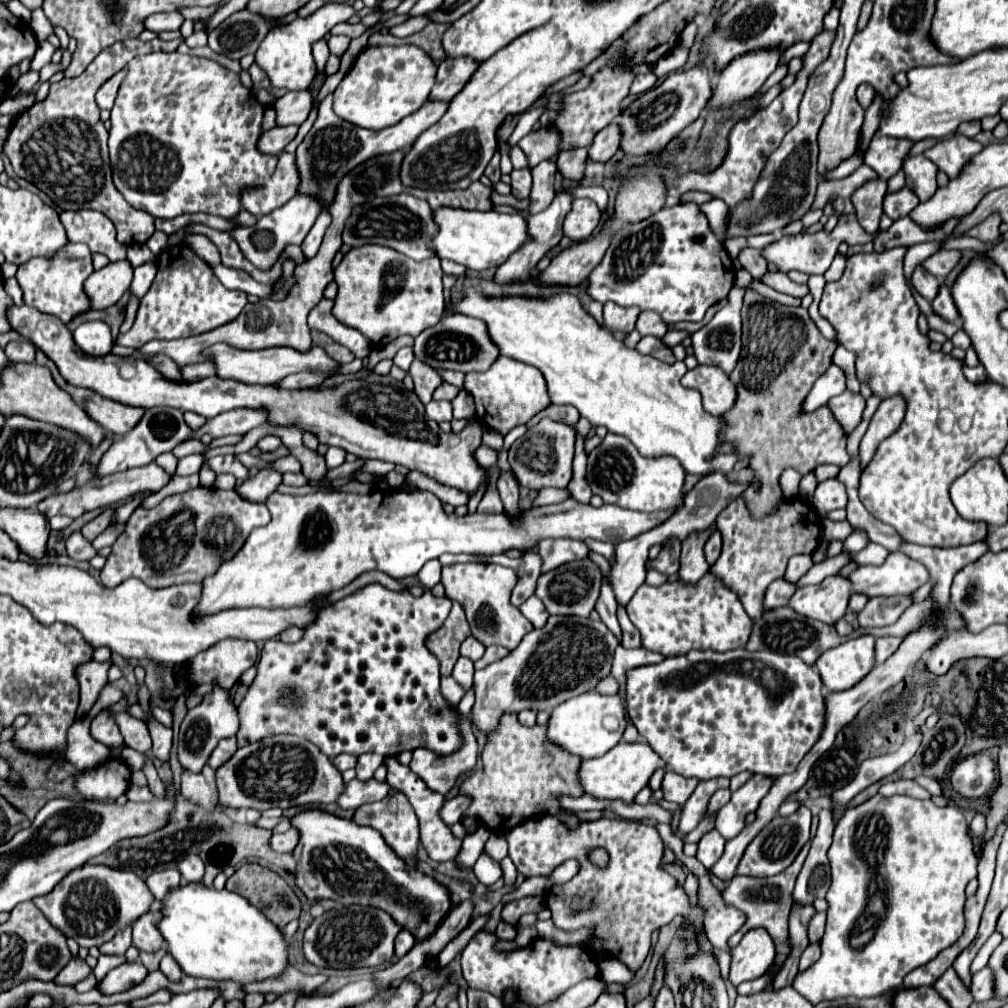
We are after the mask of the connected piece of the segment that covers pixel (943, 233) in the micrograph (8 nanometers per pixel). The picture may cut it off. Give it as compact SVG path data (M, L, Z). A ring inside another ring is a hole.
M905 216L895 220L889 230L879 232L879 236L875 238L875 250L883 252L895 246L913 246L921 242L931 242L931 240L943 240L953 232L957 224L959 220L949 218L945 226L941 226L939 230L919 230L919 226L915 226L915 222L911 222L911 218Z

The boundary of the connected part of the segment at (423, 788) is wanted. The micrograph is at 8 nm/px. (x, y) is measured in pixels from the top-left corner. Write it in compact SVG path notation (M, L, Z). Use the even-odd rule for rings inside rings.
M387 756L387 758L383 760L383 766L387 768L387 782L389 782L389 786L401 790L401 792L409 798L411 806L415 808L415 814L417 814L417 818L419 818L419 828L421 828L421 844L423 844L423 848L427 850L429 858L433 858L433 860L437 860L437 862L455 860L455 858L459 856L459 850L461 850L461 844L463 844L463 842L453 836L451 828L449 828L449 826L441 820L441 816L439 816L439 812L441 812L441 808L443 808L443 804L445 804L443 794L435 794L435 790L431 790L409 766L401 764L401 762L397 760L397 756Z

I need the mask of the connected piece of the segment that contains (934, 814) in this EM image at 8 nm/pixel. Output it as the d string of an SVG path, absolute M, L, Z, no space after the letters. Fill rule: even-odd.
M875 794L867 802L853 806L843 814L833 834L829 860L833 880L827 892L827 928L819 942L821 958L807 970L797 972L791 984L811 1004L847 996L869 998L897 988L903 984L907 972L927 964L931 958L935 958L941 950L951 946L951 942L955 942L963 934L965 888L969 880L977 878L977 856L973 852L973 842L967 834L967 822L957 808L939 808L931 800L915 800L905 796L883 798L881 794ZM871 880L875 888L881 888L879 916L873 916L873 912L869 912ZM869 918L877 918L869 924L875 924L873 938L867 940L861 948L853 948L853 930L859 930L861 920Z

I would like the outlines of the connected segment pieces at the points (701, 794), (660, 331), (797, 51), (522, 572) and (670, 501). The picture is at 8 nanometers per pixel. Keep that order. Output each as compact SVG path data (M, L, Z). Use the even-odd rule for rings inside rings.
M713 778L713 780L699 782L699 786L691 794L691 798L685 802L685 808L681 812L679 836L691 832L701 822L703 814L707 812L707 802L711 800L715 790L719 790L719 788L729 788L729 778Z
M641 312L637 318L637 330L641 336L657 336L663 338L663 334L669 330L669 326L659 318L659 314L655 312Z
M799 42L799 44L793 44L789 50L785 50L785 54L781 54L781 66L785 66L785 64L789 64L789 60L791 58L795 58L795 56L803 56L805 52L807 52L807 48L809 48L809 44L807 42Z
M529 550L525 556L521 558L507 558L505 554L499 556L491 556L493 564L501 564L501 566L509 566L517 572L519 582L513 588L513 596L511 602L515 602L515 606L521 606L533 592L535 592L535 582L541 574L541 558L537 550Z
M607 434L603 442L589 452L587 480L593 494L599 494L605 504L615 504L625 510L637 512L655 512L655 510L679 510L685 502L683 482L687 472L671 456L663 458L645 458L641 456L627 438L617 434Z

